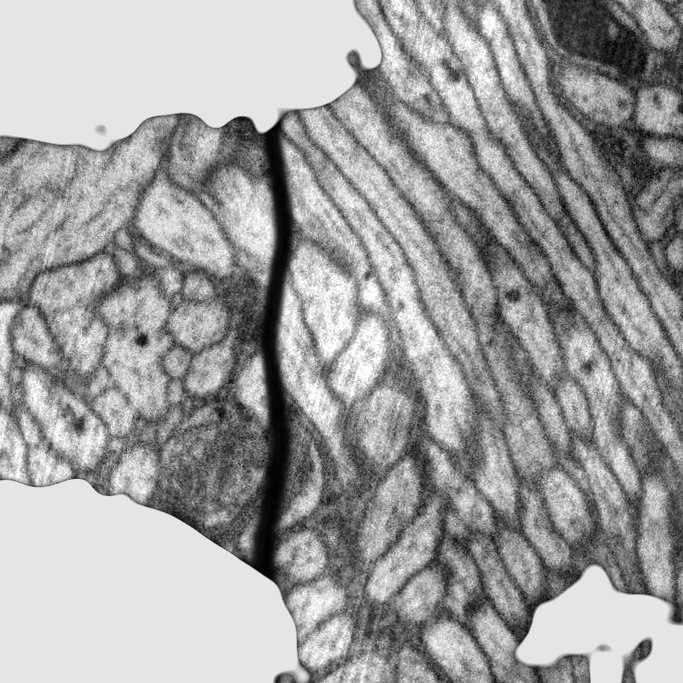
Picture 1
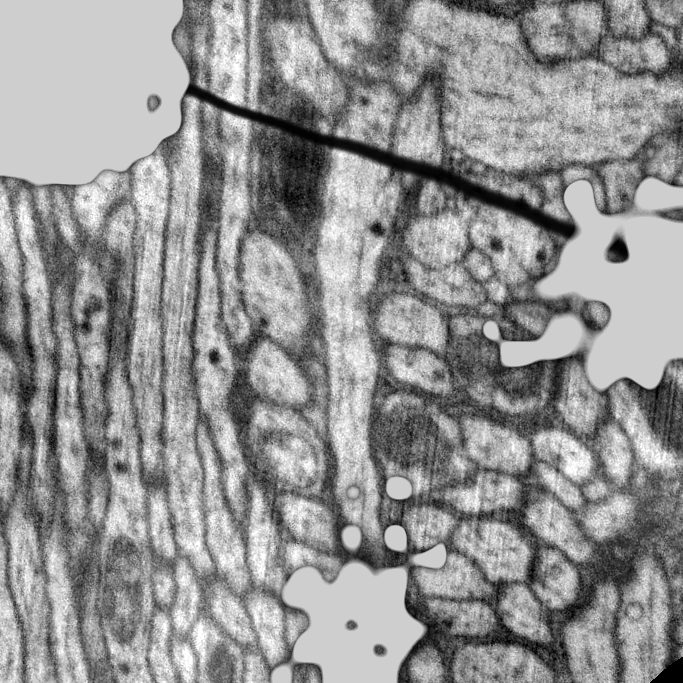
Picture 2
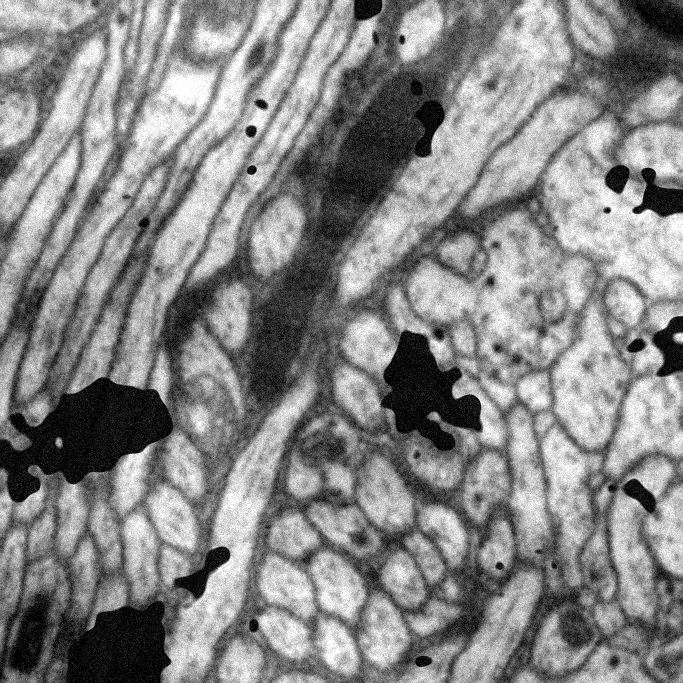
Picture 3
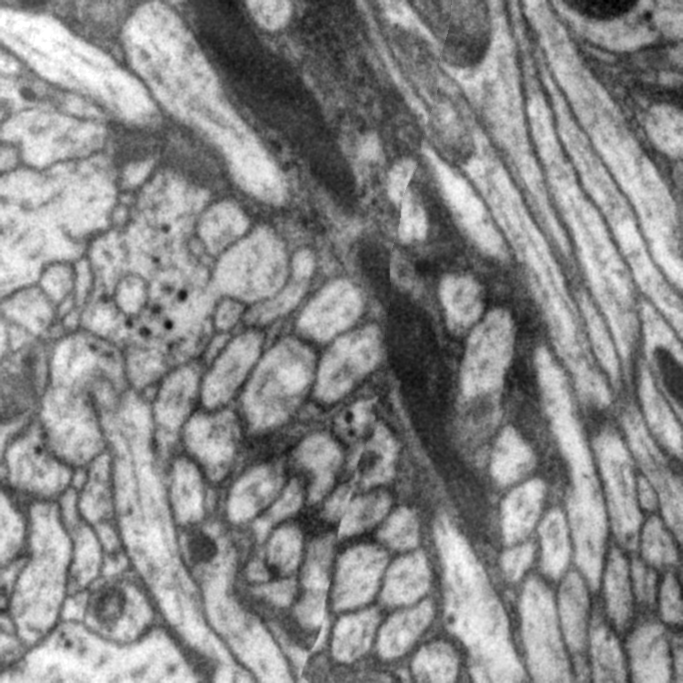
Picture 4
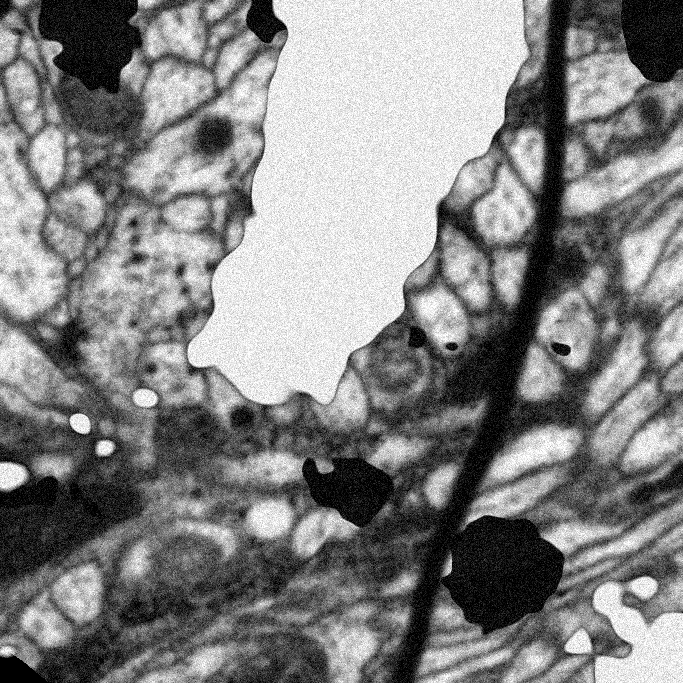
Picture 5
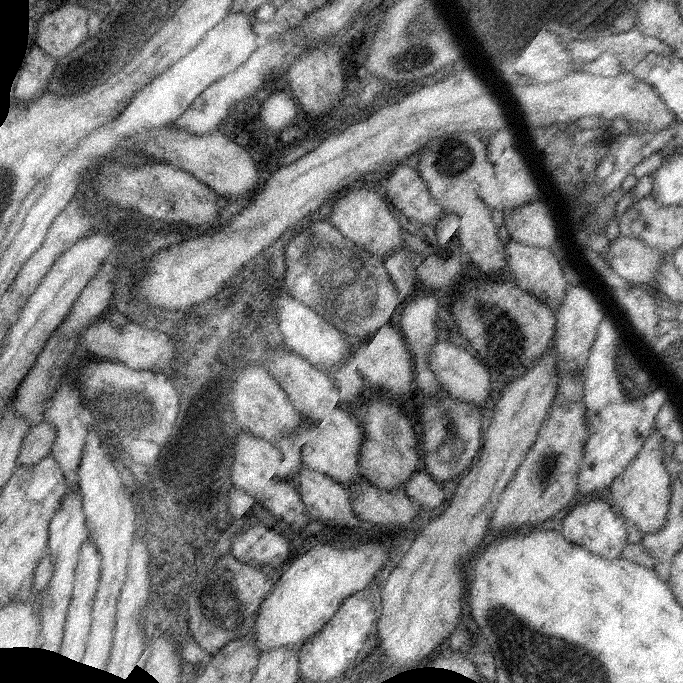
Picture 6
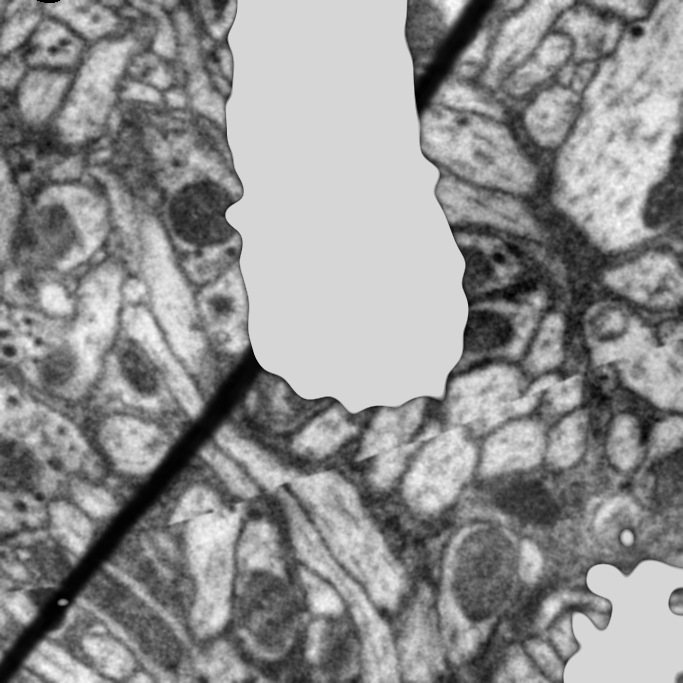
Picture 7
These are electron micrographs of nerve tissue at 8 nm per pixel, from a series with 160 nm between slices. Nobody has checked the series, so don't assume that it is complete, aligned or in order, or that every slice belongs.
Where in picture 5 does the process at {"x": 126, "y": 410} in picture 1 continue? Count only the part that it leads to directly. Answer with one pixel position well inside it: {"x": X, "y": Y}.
{"x": 191, "y": 214}

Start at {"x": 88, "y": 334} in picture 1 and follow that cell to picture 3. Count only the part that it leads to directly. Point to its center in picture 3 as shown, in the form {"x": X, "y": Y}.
{"x": 588, "y": 381}

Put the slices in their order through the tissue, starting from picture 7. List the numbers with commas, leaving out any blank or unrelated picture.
7, 6, 5, 4, 3, 2, 1

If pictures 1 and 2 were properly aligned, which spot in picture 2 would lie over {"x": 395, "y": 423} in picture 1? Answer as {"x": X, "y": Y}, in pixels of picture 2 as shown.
{"x": 299, "y": 468}

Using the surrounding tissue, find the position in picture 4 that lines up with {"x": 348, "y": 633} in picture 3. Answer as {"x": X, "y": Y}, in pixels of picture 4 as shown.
{"x": 331, "y": 646}

